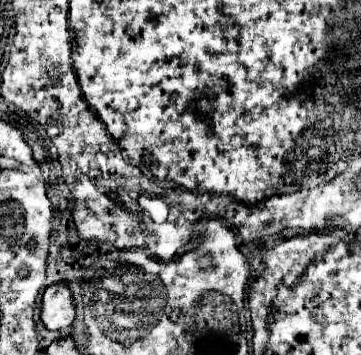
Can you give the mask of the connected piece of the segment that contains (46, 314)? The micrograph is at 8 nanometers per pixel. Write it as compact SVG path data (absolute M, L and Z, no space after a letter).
M57 281L45 289L41 319L49 331L67 329L75 321L73 295L67 281Z

